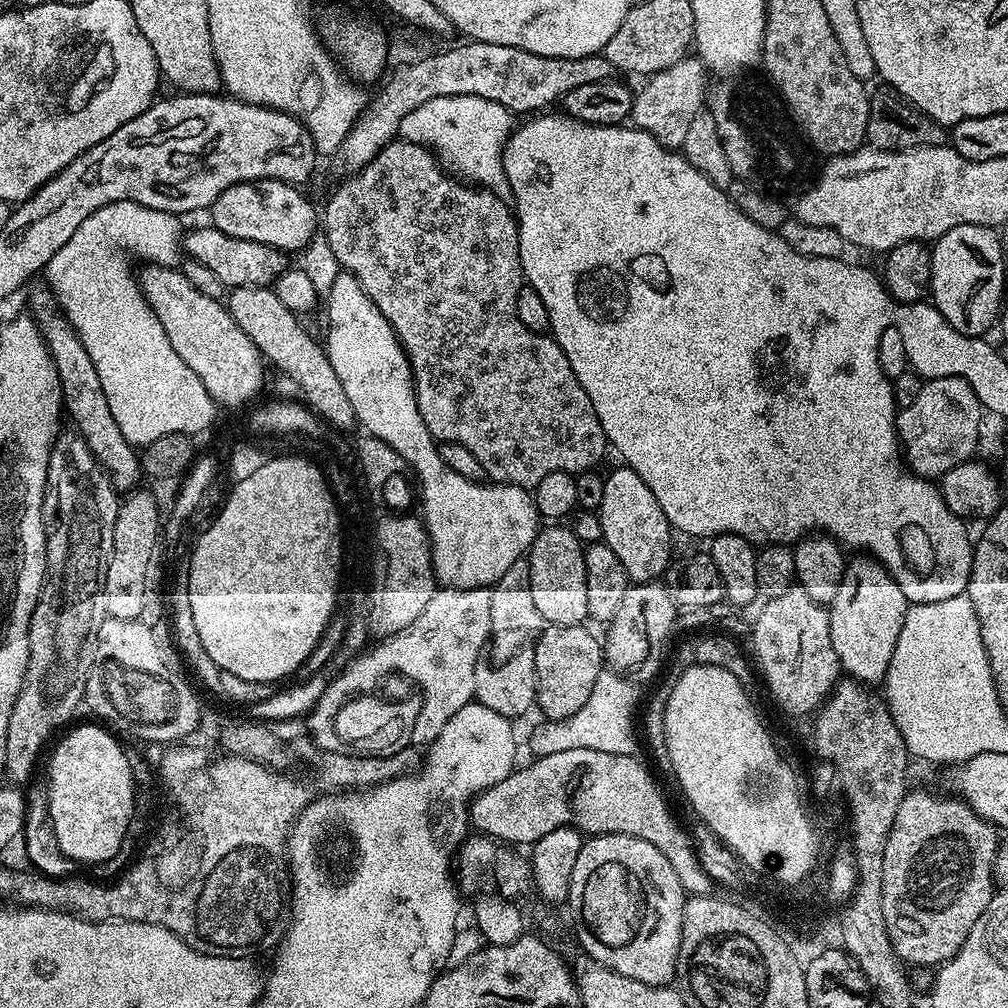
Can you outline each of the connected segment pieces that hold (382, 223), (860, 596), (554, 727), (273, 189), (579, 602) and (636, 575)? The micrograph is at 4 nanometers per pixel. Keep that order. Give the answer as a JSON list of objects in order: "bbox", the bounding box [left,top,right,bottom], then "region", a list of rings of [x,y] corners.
[{"bbox":[322,138,606,490],"region":[[[403,138],[393,139],[363,170],[349,175],[345,184],[337,186],[336,193],[329,198],[324,212],[322,208],[322,232],[327,236],[341,269],[355,273],[364,293],[380,307],[400,343],[404,345],[404,351],[412,361],[418,410],[422,414],[422,422],[426,422],[426,430],[436,441],[466,446],[466,450],[470,450],[470,454],[474,454],[474,458],[482,462],[482,470],[489,481],[516,484],[525,490],[535,490],[538,482],[546,478],[546,474],[587,472],[606,449],[604,431],[598,422],[598,414],[594,414],[594,406],[590,406],[586,390],[582,390],[582,382],[574,378],[574,370],[570,370],[570,362],[566,362],[564,351],[556,345],[551,335],[522,326],[518,318],[516,303],[522,287],[522,273],[520,230],[513,209],[509,205],[507,208],[497,193],[456,178],[448,180],[447,175],[449,173],[442,167],[432,149],[425,148],[423,144],[411,144]]]},{"bbox":[828,555,910,686],"region":[[[871,555],[857,557],[857,560],[847,561],[842,586],[838,586],[838,594],[828,608],[830,642],[834,642],[834,654],[838,654],[841,669],[851,679],[865,686],[876,686],[888,674],[890,658],[894,658],[894,646],[898,646],[898,634],[902,634],[902,622],[910,602],[902,594],[898,582],[894,582]]]},{"bbox":[530,669,638,756],"region":[[[603,669],[597,682],[594,682],[593,693],[586,700],[577,714],[568,719],[542,720],[530,736],[532,754],[545,756],[558,754],[563,750],[594,749],[603,753],[633,756],[638,751],[638,736],[634,726],[634,710],[638,700],[637,687],[611,669]]]},{"bbox":[210,180,318,254],"region":[[[253,180],[235,184],[213,202],[210,209],[211,227],[222,234],[230,234],[230,238],[242,238],[246,242],[262,242],[266,246],[274,246],[285,254],[299,253],[312,241],[318,232],[318,212],[303,196],[301,189],[294,184],[286,184],[283,180]]]},{"bbox":[526,522,589,626],"region":[[[552,522],[541,527],[526,553],[530,594],[545,625],[574,626],[584,624],[589,619],[586,606],[585,545],[573,529],[571,532],[564,526],[563,523]]]},{"bbox":[598,467,674,581],"region":[[[619,467],[604,476],[602,506],[598,510],[602,542],[610,546],[610,550],[614,550],[614,555],[618,557],[618,562],[622,562],[629,581],[659,581],[674,559],[674,529],[668,523],[662,506],[658,506],[658,498],[650,494],[650,486],[646,486],[646,482],[638,478],[633,468]]]}]

